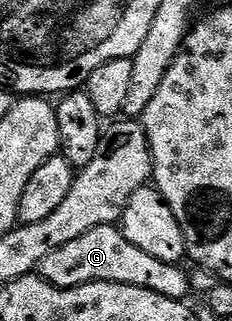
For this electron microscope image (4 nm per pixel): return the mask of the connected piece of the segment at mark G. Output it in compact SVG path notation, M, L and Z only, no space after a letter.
M108 224L87 230L87 234L82 234L72 242L67 242L67 246L59 246L59 250L47 254L47 258L43 258L39 274L56 288L74 288L91 282L115 282L139 286L163 298L184 301L189 292L189 276L183 269L181 264L159 262L159 258L138 250L133 243L127 242L127 238L123 238L120 227Z

